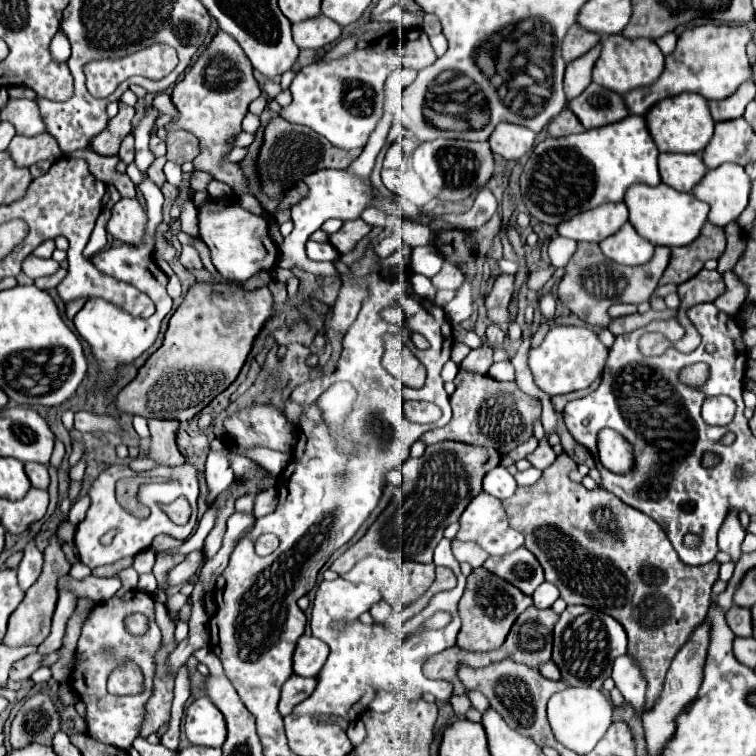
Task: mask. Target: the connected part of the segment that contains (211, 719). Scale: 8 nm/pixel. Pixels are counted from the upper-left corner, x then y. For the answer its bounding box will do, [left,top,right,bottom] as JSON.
[186,696,226,748]

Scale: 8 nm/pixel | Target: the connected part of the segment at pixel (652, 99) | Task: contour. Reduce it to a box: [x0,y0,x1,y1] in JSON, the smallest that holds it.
[624,24,752,116]

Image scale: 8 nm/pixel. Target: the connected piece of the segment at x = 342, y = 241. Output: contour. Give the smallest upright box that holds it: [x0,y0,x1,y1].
[330,218,372,252]

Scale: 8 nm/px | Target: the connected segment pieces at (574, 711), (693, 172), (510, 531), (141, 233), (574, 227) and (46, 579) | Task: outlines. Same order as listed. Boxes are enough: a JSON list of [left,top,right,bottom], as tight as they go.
[[548,688,612,754],[658,154,708,192],[456,492,524,556],[108,198,146,246],[558,202,628,242],[4,536,70,648]]

